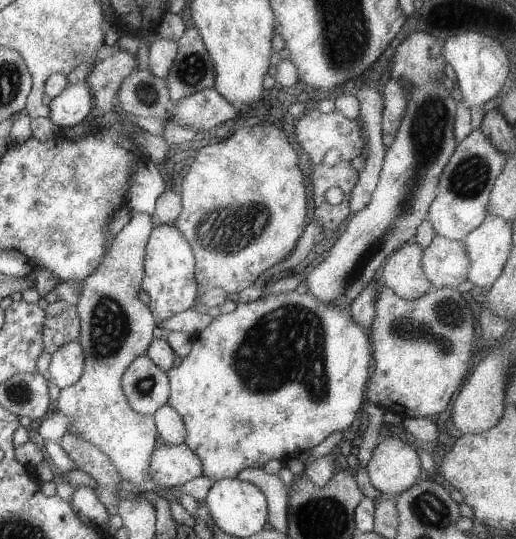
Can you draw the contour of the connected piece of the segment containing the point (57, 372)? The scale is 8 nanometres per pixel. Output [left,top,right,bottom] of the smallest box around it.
[45,340,84,389]

